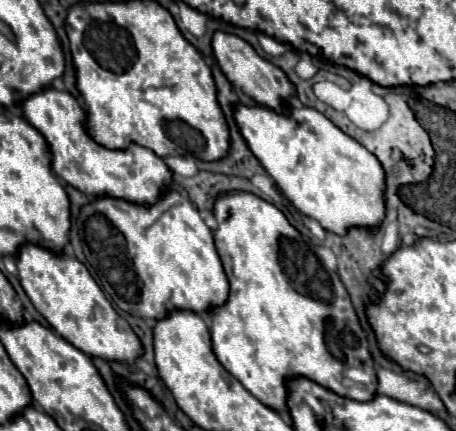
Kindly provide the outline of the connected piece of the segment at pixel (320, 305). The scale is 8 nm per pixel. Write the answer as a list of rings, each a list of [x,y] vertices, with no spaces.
[[[232,190],[232,192],[224,192],[216,198],[214,202],[214,218],[218,222],[216,230],[212,230],[214,234],[214,244],[216,244],[216,250],[218,250],[218,256],[222,260],[222,266],[226,270],[226,276],[230,278],[230,296],[226,300],[224,306],[218,306],[218,308],[212,308],[208,310],[208,316],[210,316],[210,338],[212,338],[212,350],[216,354],[216,358],[220,360],[220,364],[236,378],[242,382],[242,386],[252,394],[256,396],[262,404],[274,408],[274,410],[286,410],[286,386],[284,382],[292,376],[306,376],[318,384],[322,384],[324,388],[330,388],[332,392],[336,392],[338,396],[346,396],[346,398],[352,398],[352,400],[370,400],[374,394],[376,394],[376,372],[372,368],[372,358],[370,358],[370,352],[368,352],[368,342],[366,342],[366,336],[360,328],[360,322],[356,318],[356,312],[352,308],[352,302],[350,302],[350,296],[344,288],[344,284],[340,282],[338,274],[330,268],[324,266],[324,262],[320,260],[318,256],[318,246],[304,234],[300,234],[290,222],[288,218],[270,202],[250,194],[250,192],[238,192],[238,190]]]

